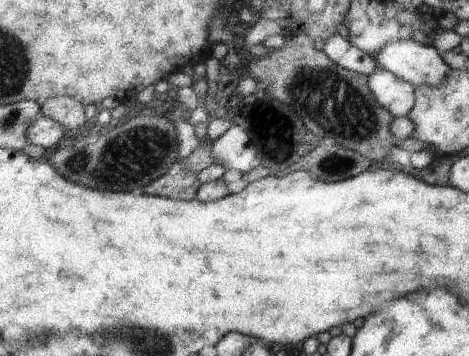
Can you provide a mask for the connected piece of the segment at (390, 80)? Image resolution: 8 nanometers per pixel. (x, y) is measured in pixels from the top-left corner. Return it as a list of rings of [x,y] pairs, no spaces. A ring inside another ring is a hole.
[[[380,67],[369,77],[370,89],[384,109],[395,117],[410,115],[416,103],[417,86]]]

